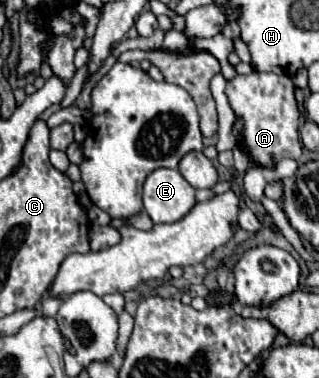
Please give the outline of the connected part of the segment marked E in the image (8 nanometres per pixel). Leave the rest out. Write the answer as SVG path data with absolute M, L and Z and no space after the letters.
M155 169L143 183L143 205L153 223L173 223L195 205L195 189L177 169Z

